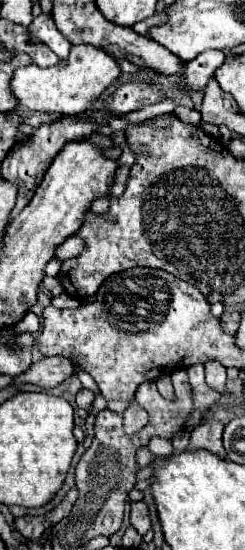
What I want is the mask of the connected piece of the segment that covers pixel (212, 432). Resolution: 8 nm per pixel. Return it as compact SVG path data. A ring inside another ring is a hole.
M206 420L204 424L192 430L188 450L204 448L204 450L218 454L220 458L226 458L224 446L222 446L222 432L224 432L224 424L220 420Z

